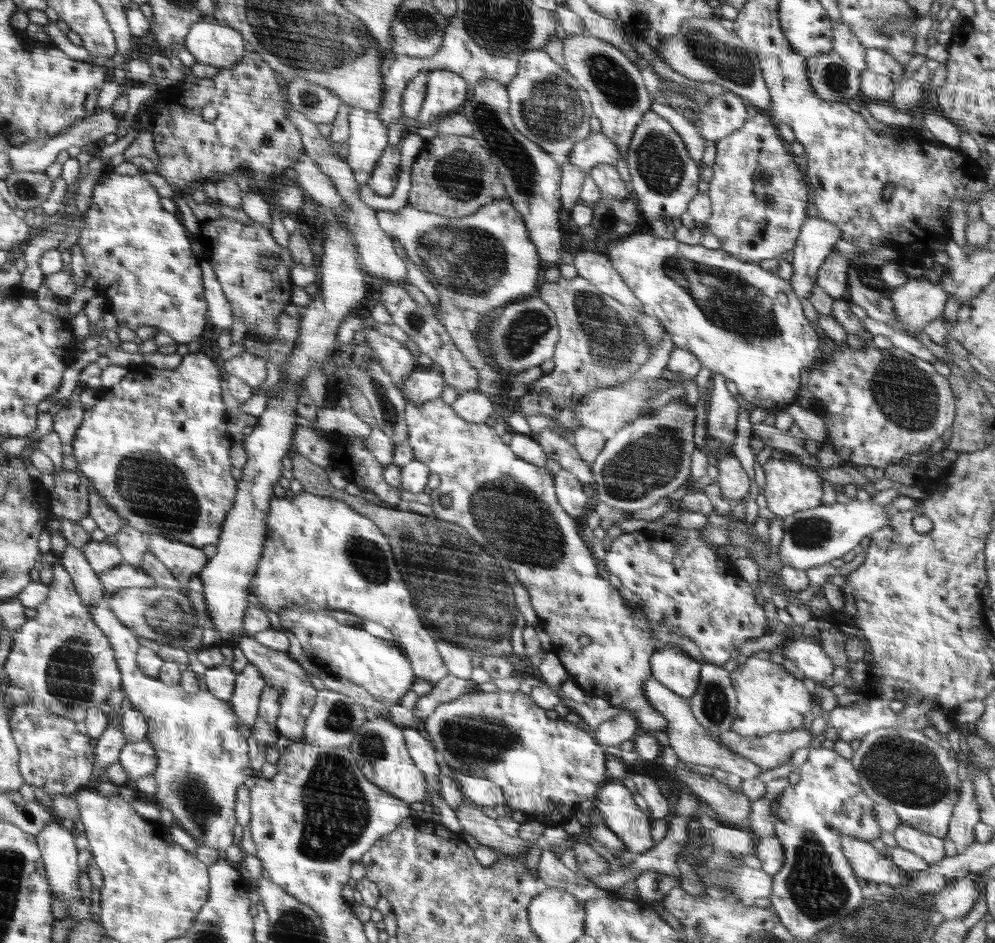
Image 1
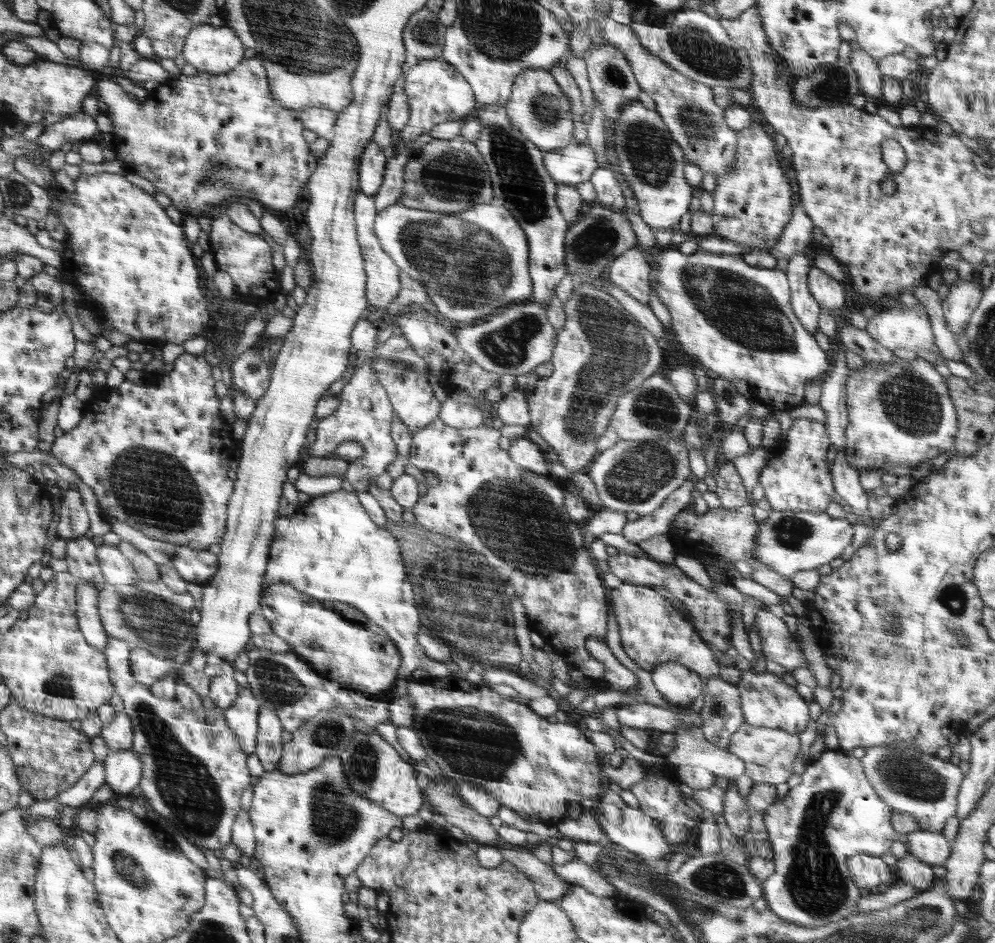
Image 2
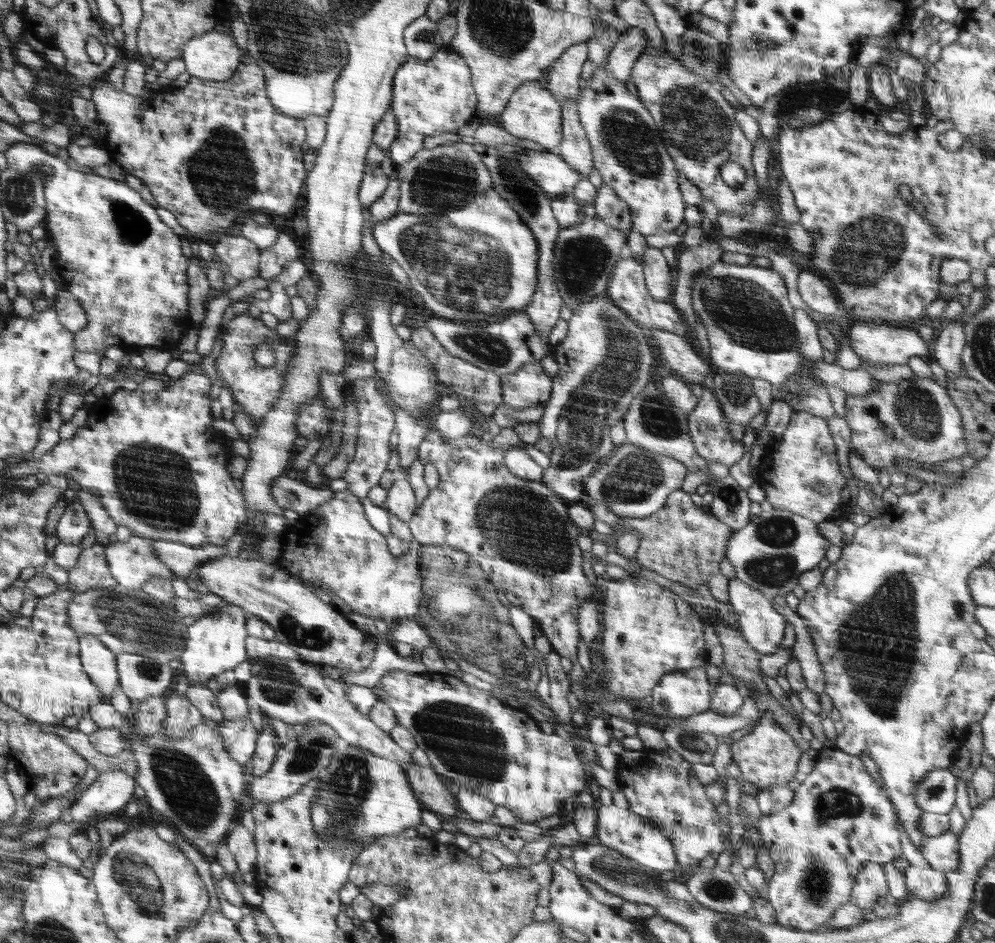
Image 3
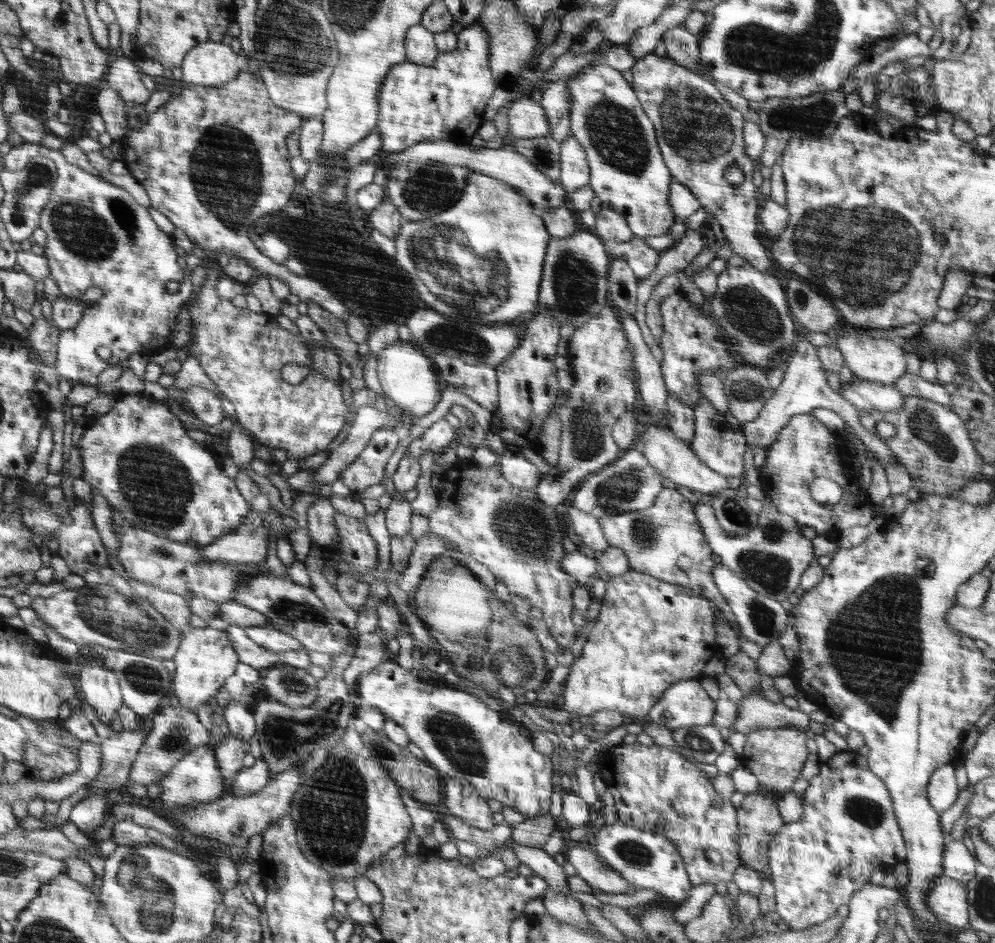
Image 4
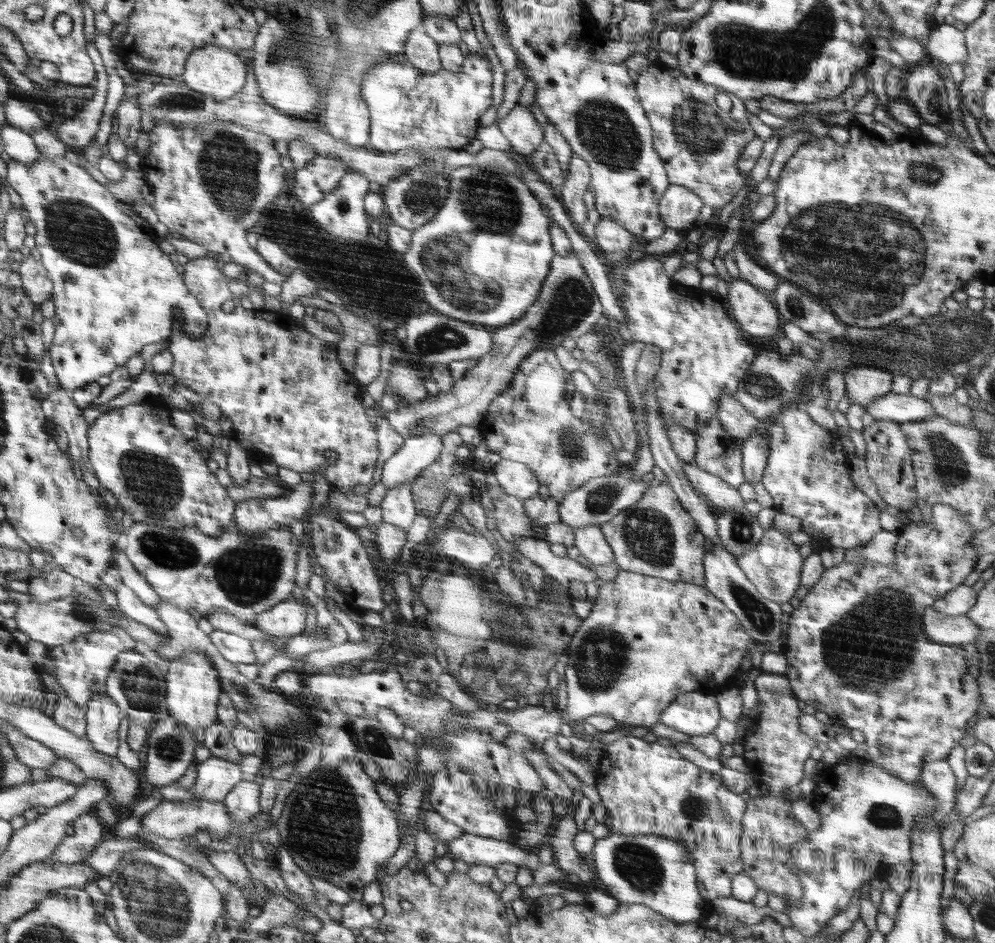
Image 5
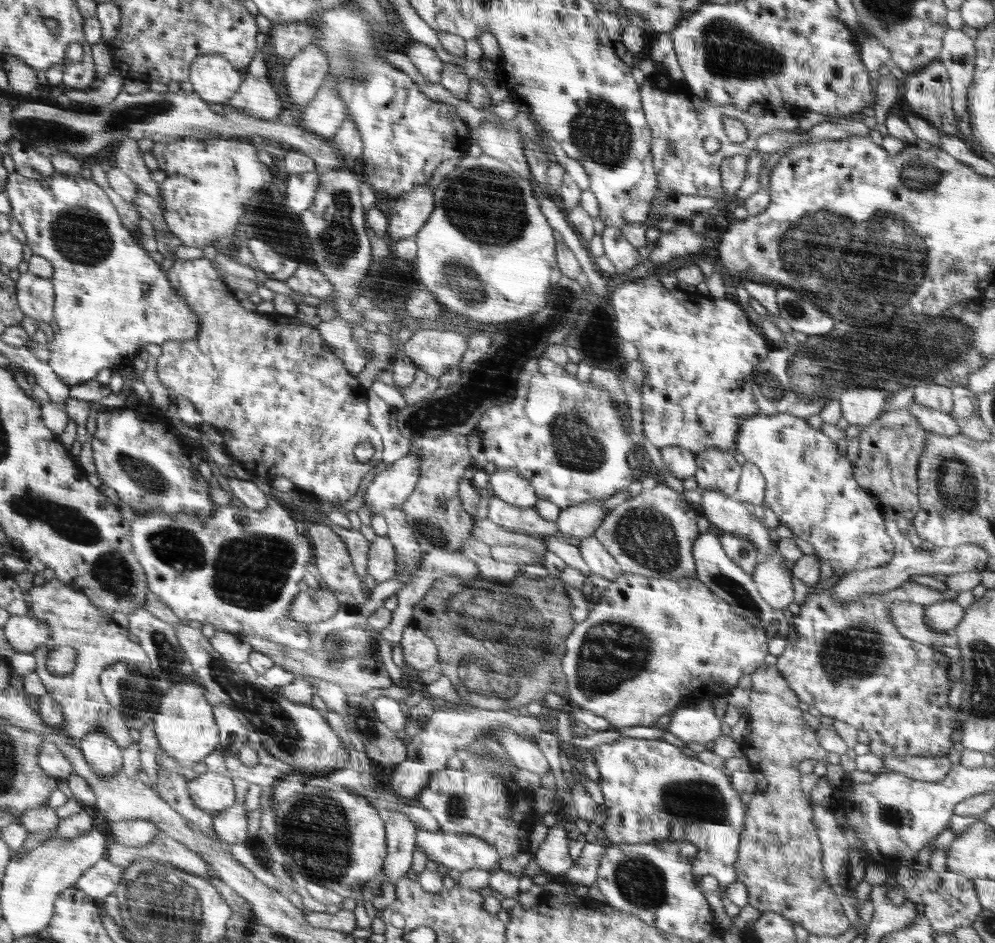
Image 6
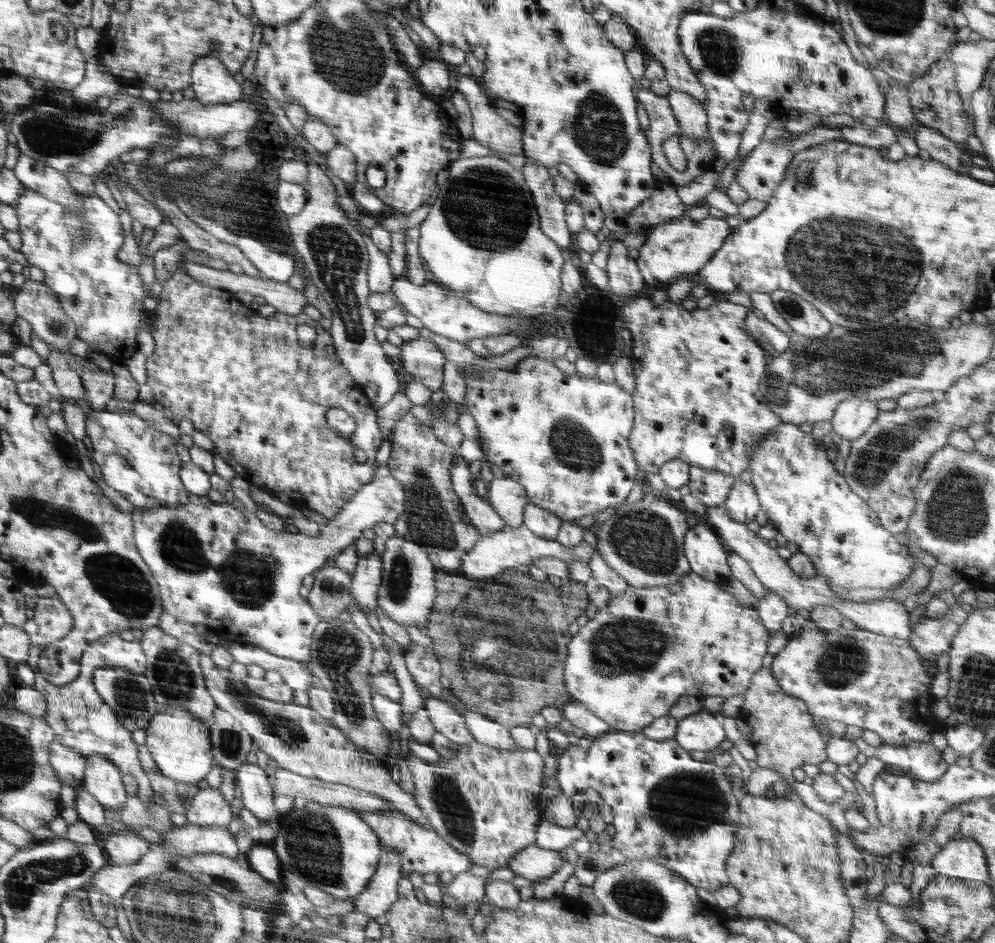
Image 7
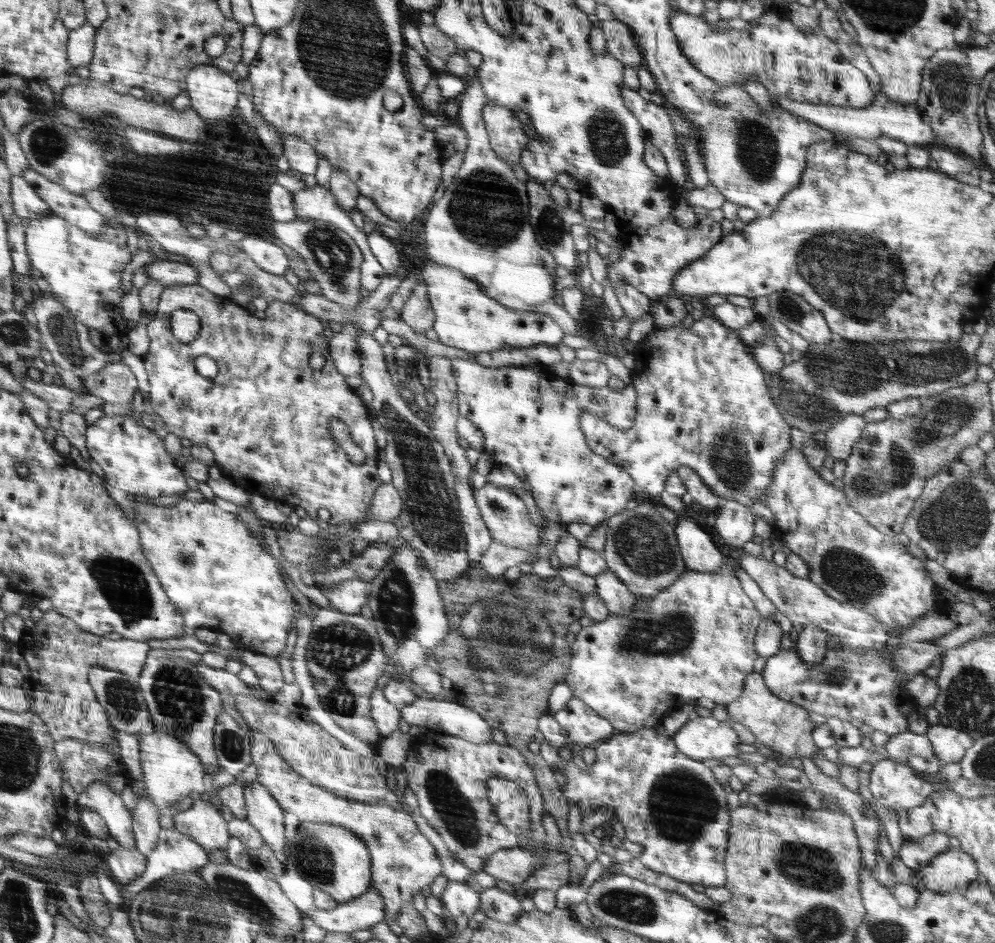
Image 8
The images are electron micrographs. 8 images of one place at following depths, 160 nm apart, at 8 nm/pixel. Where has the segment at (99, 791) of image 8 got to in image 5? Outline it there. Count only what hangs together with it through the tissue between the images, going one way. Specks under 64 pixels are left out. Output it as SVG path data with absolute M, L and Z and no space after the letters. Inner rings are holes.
M94 693L90 703L85 709L86 732L84 736L92 743L94 750L108 756L116 757L118 753L118 726L122 722L120 708L112 701L112 697L106 693Z

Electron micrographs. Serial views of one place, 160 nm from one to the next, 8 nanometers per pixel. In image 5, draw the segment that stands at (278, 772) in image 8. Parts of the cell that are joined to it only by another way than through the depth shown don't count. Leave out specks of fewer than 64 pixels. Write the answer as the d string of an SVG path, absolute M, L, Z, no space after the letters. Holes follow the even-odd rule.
M462 833L445 843L448 847L448 856L451 856L453 860L462 860L469 866L495 867L503 862L524 863L530 870L540 866L536 849L522 849L516 842Z

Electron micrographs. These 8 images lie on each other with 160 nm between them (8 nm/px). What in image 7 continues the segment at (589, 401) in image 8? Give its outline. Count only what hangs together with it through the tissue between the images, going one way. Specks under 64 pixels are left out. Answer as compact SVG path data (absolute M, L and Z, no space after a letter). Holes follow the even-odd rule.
M526 357L516 364L516 368L502 369L477 369L476 367L462 368L463 377L466 383L465 402L469 406L469 412L476 421L479 437L478 440L488 462L498 466L498 470L503 472L504 476L519 482L526 489L529 502L541 506L550 512L553 512L561 521L576 520L582 516L597 515L599 512L615 506L616 508L625 502L630 490L639 484L636 480L639 469L633 457L632 449L628 444L628 437L632 432L635 420L635 411L631 394L624 390L618 383L602 382L596 377L584 375L564 375L553 362L545 362L538 357Z

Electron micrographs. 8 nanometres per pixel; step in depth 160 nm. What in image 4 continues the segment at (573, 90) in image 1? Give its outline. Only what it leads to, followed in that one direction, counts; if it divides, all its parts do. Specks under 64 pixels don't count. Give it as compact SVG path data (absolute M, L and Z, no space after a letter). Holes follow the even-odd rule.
M531 96L516 99L508 107L510 129L508 137L534 139L550 136L544 107Z

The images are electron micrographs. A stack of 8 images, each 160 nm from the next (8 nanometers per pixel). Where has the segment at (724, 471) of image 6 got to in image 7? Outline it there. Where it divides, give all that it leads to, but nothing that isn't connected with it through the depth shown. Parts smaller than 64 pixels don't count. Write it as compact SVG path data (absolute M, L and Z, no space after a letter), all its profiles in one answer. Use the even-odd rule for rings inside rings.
M689 466L690 494L701 500L700 503L708 506L723 504L736 482L733 476L716 470L706 470L701 466Z

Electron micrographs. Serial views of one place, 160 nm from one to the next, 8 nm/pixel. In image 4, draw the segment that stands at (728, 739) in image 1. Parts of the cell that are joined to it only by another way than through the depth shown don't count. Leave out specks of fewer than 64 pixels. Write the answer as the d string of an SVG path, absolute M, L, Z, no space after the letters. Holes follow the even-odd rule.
M772 727L752 731L746 738L739 765L754 773L759 784L786 792L791 790L796 779L800 777L806 763L809 754L806 739L805 731L794 727Z

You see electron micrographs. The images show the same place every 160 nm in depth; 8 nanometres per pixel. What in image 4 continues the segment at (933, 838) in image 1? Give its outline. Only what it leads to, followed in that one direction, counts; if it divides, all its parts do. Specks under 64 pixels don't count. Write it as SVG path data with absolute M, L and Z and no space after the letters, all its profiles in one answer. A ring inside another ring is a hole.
M947 839L943 850L942 875L968 883L977 877L977 859L962 841Z

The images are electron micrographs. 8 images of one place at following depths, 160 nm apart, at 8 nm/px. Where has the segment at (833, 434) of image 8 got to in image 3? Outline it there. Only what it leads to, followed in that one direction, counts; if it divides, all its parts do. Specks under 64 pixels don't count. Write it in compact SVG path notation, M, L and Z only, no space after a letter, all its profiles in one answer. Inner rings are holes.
M857 323L849 329L849 343L852 350L861 358L875 364L907 364L912 356L926 359L932 345L927 345L918 330L911 329L907 324L890 326L888 324Z

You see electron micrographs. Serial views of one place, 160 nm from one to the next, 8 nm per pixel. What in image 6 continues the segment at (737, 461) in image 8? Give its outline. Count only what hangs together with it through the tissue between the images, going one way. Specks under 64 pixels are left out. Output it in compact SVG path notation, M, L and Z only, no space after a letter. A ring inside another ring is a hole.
M652 274L638 279L629 276L619 279L619 286L612 293L610 303L615 310L617 333L624 341L635 343L639 360L646 368L641 388L641 436L658 449L680 446L697 454L716 446L722 452L733 452L740 418L759 414L752 388L748 387L751 387L752 371L770 351L764 335L752 330L743 307L732 297L713 298L683 287L668 291L660 282L660 277Z

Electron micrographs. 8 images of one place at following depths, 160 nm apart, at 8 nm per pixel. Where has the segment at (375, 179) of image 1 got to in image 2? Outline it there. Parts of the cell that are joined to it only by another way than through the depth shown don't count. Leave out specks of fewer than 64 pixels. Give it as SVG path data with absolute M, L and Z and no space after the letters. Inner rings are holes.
M400 146L395 156L387 160L382 185L374 197L378 213L400 199L403 191L403 173L411 156L407 147Z

